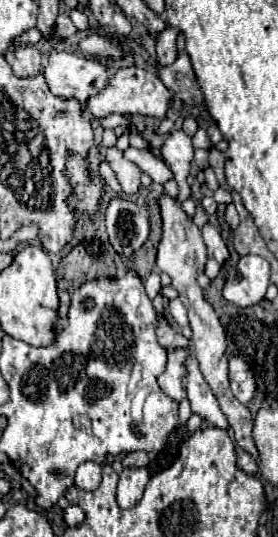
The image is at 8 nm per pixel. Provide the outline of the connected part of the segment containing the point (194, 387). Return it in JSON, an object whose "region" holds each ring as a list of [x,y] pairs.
{"region":[[[189,352],[187,360],[185,360],[185,368],[187,368],[187,398],[191,402],[191,410],[195,414],[199,414],[201,418],[205,418],[207,422],[211,422],[213,426],[227,428],[227,420],[225,420],[209,384],[205,382],[205,378],[199,370],[199,362],[193,352]]]}

